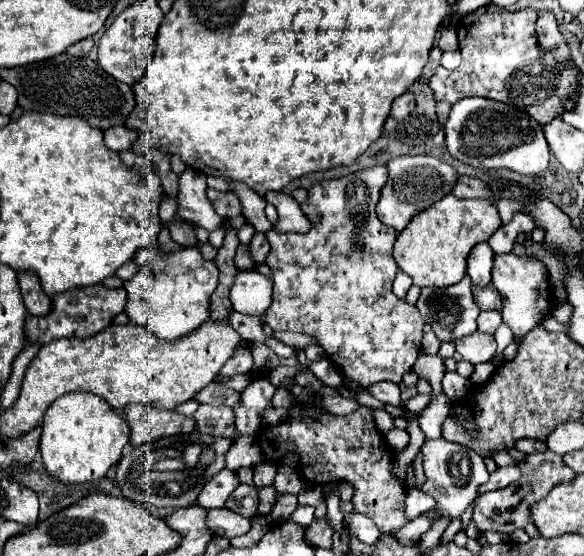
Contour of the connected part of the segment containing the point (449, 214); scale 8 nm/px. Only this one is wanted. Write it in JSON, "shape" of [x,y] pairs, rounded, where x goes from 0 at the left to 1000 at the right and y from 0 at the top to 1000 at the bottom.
{"shape":[[[776,349],[752,360],[731,374],[731,381],[717,381],[704,403],[690,417],[680,421],[673,460],[683,482],[707,500],[707,511],[717,518],[741,514],[762,518],[783,511],[796,496],[800,460],[813,439],[834,435],[837,424],[858,406],[858,392],[851,371],[837,360],[789,360]]]}

